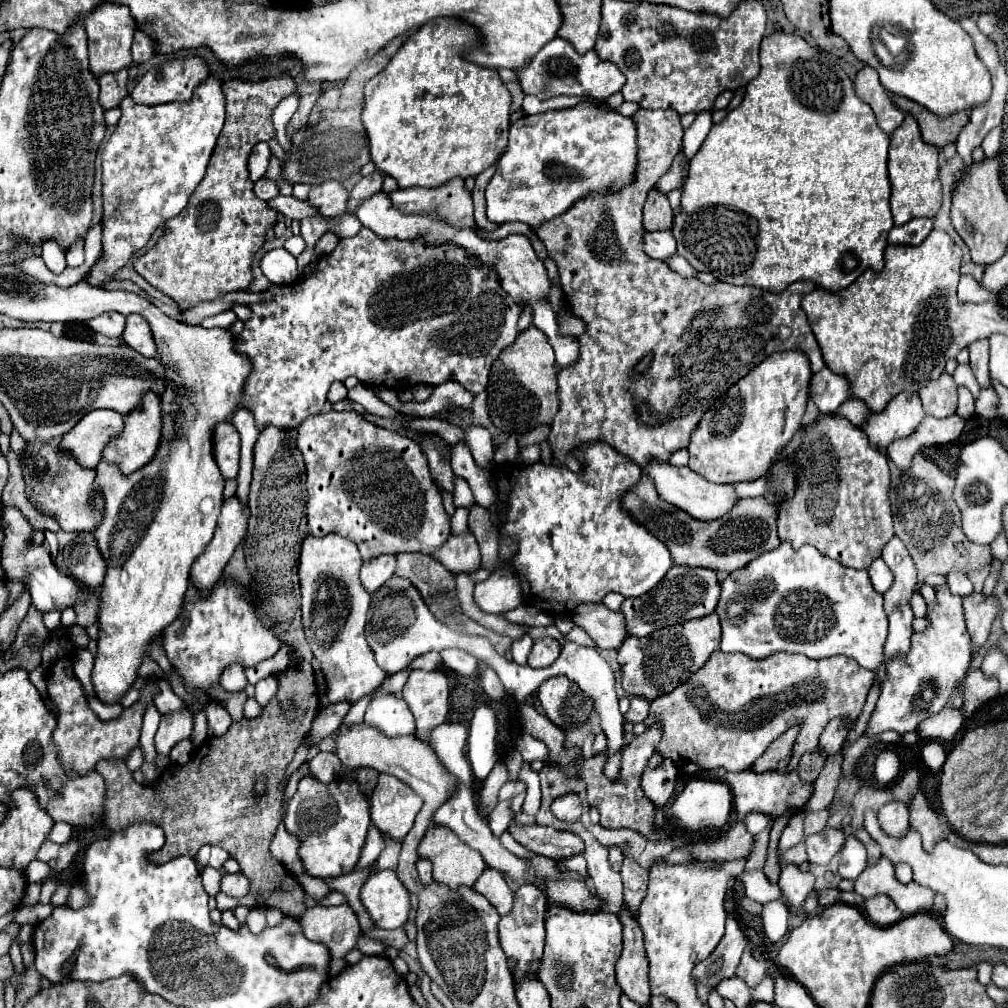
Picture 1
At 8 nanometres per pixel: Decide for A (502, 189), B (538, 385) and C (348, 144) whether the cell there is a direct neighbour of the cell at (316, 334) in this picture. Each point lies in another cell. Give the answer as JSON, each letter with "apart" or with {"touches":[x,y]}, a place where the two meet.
{"A":"apart","B":{"touches":[496,360]},"C":"apart"}

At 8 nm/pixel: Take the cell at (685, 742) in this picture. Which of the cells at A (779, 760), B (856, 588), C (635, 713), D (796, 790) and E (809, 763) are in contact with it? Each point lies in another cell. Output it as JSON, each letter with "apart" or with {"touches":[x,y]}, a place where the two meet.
{"A":{"touches":[778,737]},"B":{"touches":[801,654]},"C":{"touches":[649,711]},"D":{"touches":[730,771]},"E":{"touches":[805,752]}}

